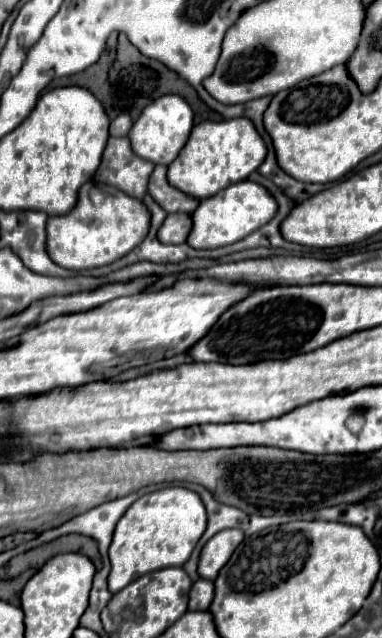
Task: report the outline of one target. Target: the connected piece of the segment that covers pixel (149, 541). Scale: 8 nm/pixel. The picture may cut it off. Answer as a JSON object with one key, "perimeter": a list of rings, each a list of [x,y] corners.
{"perimeter":[[[165,487],[139,497],[123,513],[123,519],[119,519],[115,527],[113,543],[109,547],[109,591],[117,593],[145,573],[183,565],[203,535],[205,527],[205,505],[199,495],[195,495],[195,491],[189,491],[185,487]]]}

